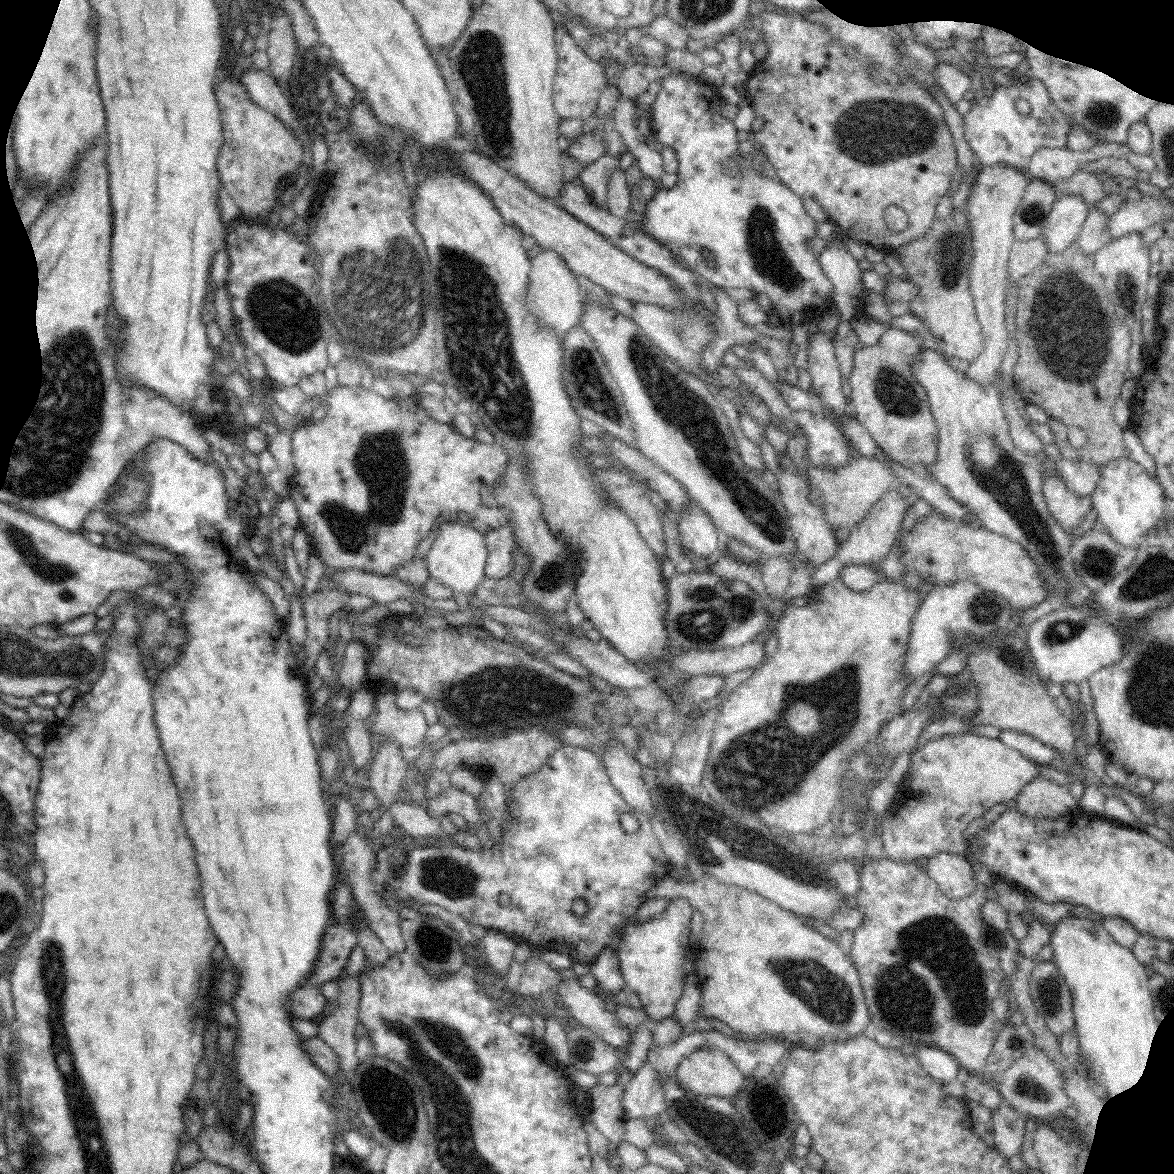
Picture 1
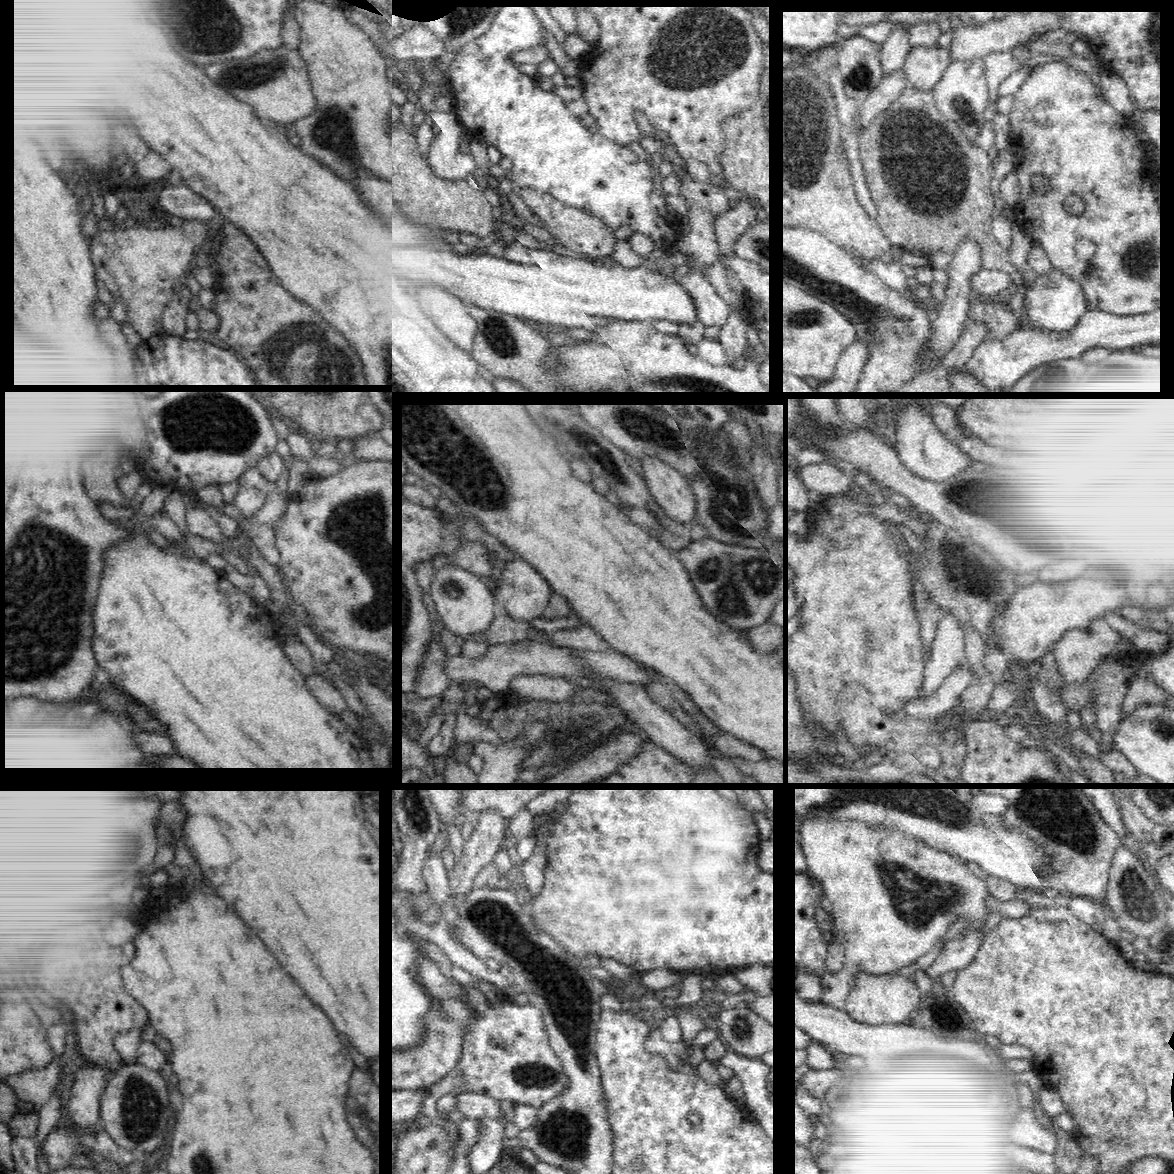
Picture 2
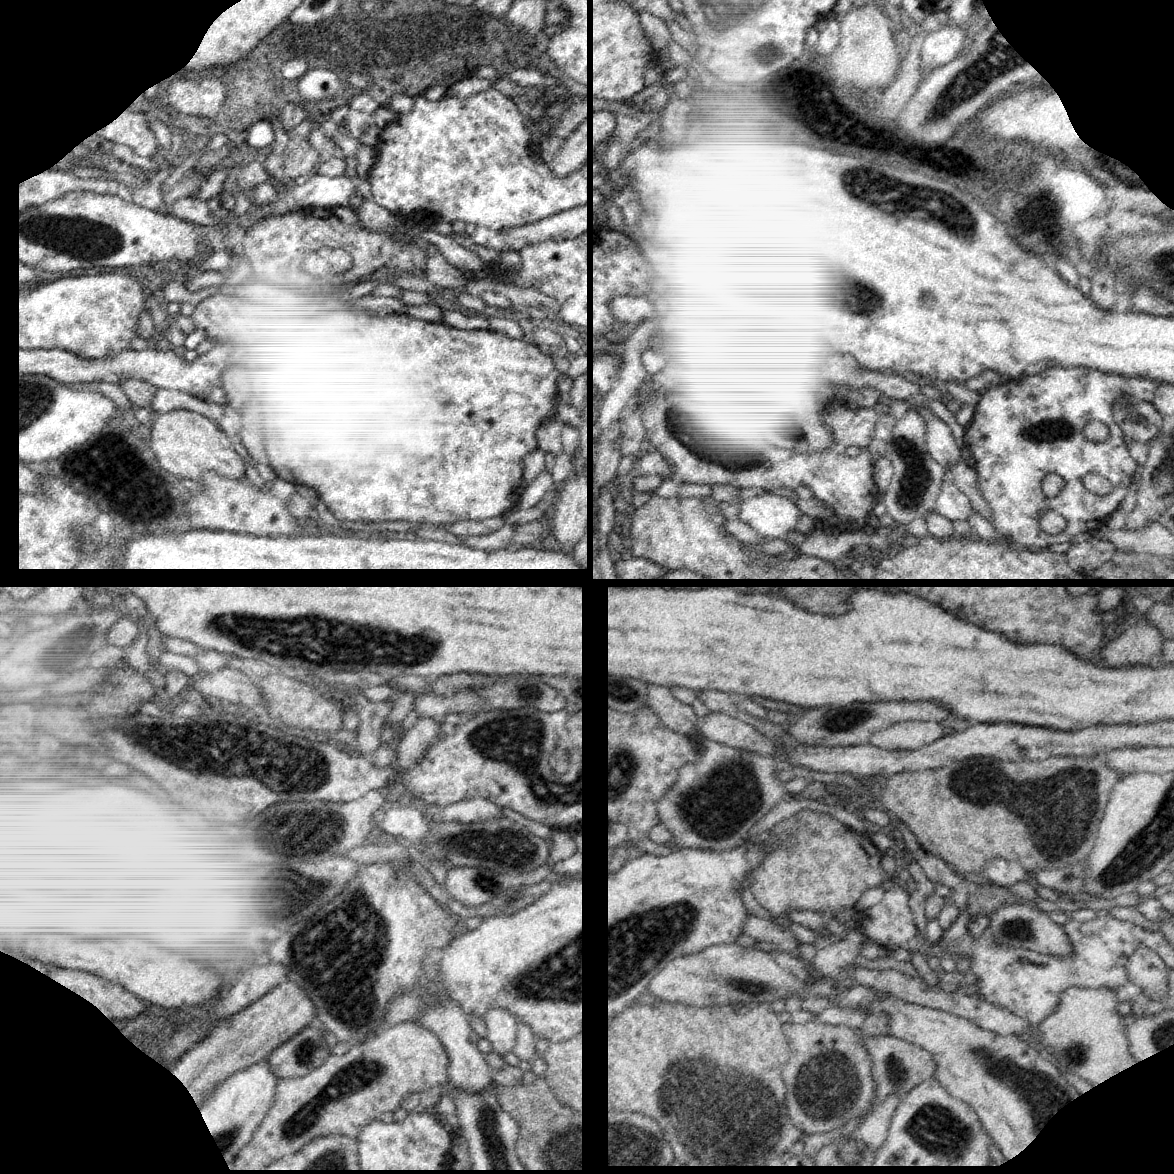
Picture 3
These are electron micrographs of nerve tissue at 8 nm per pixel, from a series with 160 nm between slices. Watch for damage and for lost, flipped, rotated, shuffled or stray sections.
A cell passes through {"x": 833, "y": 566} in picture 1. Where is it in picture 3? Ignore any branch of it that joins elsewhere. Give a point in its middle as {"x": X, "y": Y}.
{"x": 500, "y": 1025}

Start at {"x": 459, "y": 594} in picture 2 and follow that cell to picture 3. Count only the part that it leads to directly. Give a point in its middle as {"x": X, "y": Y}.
{"x": 772, "y": 516}

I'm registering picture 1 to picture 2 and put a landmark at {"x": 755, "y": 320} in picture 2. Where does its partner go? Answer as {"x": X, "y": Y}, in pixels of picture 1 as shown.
{"x": 854, "y": 402}

